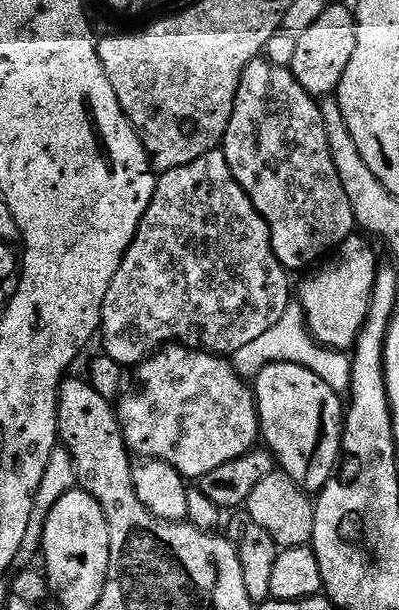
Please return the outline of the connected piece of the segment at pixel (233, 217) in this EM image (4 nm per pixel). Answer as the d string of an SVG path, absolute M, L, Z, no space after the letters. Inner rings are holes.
M221 150L209 152L204 154L204 158L196 158L196 162L188 162L188 166L168 170L157 177L152 202L120 262L120 270L116 270L116 278L112 278L112 286L108 286L108 294L104 294L100 329L101 340L103 339L101 351L123 366L143 364L158 349L175 342L185 344L187 348L202 349L215 354L233 354L236 350L248 346L248 342L260 338L260 334L265 334L271 326L276 326L276 322L280 322L280 314L284 314L284 310L292 302L290 276L288 269L274 256L268 222L264 222L256 206L252 206L252 198L244 194L240 182L232 178L232 170L228 170L228 158Z

